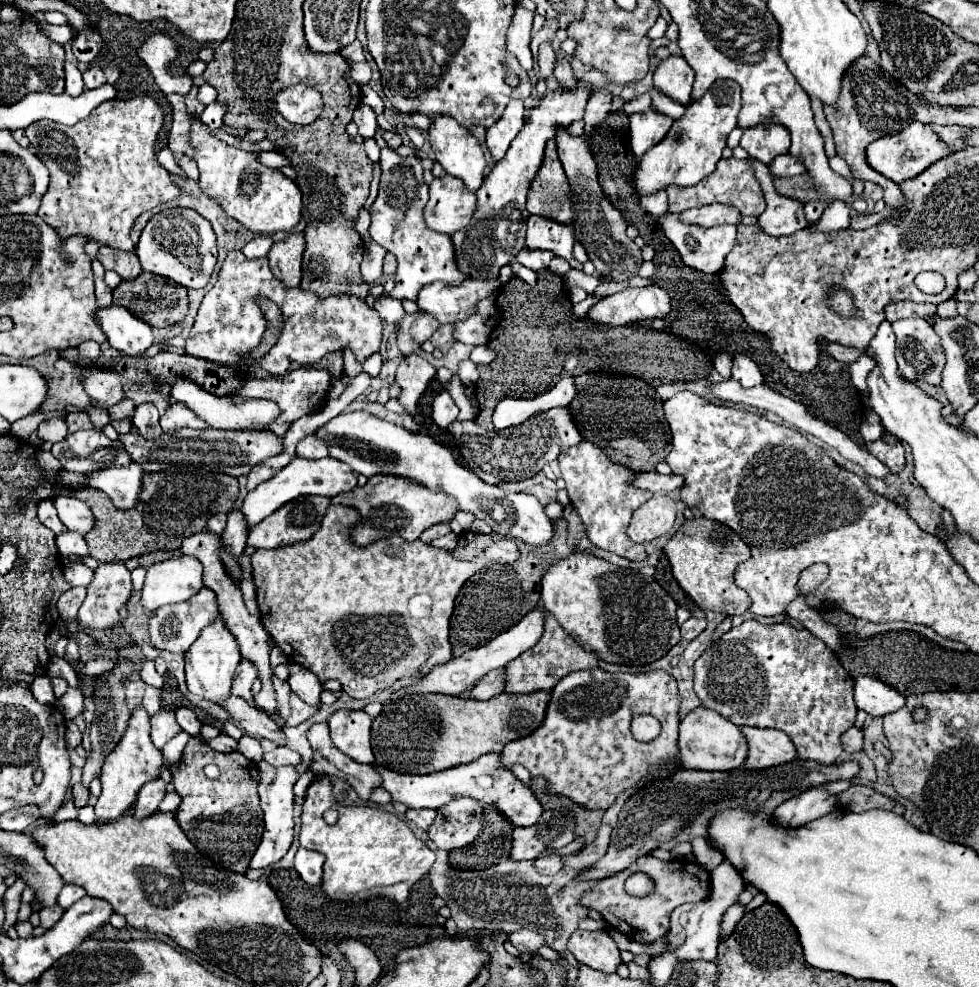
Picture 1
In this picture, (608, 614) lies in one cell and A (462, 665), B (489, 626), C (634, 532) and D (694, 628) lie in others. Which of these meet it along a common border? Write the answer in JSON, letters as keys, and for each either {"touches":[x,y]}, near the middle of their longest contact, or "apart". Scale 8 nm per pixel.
{"A":{"touches":[544,607]},"B":{"touches":[546,571]},"C":"apart","D":{"touches":[679,632]}}

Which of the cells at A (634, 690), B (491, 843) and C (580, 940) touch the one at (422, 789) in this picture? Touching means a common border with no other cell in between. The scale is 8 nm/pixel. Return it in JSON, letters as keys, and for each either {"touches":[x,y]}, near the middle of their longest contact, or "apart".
{"A":{"touches":[502,762]},"B":{"touches":[504,817]},"C":"apart"}

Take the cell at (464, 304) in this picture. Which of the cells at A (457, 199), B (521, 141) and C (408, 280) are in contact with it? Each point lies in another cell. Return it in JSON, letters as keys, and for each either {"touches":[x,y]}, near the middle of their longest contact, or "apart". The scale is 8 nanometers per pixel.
{"A":"apart","B":{"touches":[481,278]},"C":{"touches":[438,281]}}

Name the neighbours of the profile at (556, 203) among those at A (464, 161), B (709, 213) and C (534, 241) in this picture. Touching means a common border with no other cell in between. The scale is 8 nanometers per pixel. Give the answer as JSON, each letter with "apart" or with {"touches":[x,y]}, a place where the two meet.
{"A":"apart","B":"apart","C":{"touches":[550,218]}}

